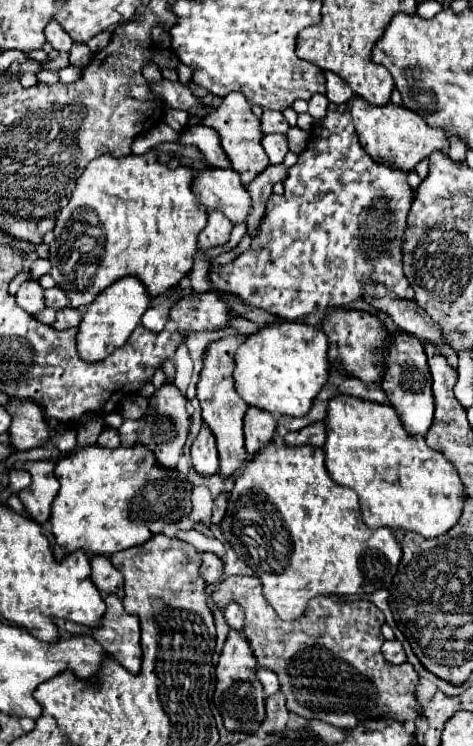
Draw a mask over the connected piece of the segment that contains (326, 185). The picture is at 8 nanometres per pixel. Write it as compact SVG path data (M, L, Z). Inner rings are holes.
M328 111L322 121L314 123L308 147L298 155L298 163L290 167L284 187L284 195L272 195L268 199L266 215L250 249L230 263L210 269L214 291L204 295L186 295L172 307L170 317L178 323L182 333L188 335L190 331L216 329L226 323L230 307L216 295L216 291L234 293L242 297L242 301L266 309L286 321L298 321L304 315L358 301L362 299L366 283L380 283L386 289L392 289L400 299L414 299L414 289L410 289L402 269L402 241L410 205L414 203L408 173L404 169L376 163L362 149L350 111Z

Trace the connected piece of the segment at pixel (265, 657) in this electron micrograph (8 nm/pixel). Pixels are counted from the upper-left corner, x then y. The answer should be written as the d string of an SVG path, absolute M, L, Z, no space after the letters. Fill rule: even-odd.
M226 577L216 583L212 601L218 607L226 607L230 601L238 601L246 613L242 633L250 641L258 665L274 671L280 679L280 689L286 695L286 707L290 713L296 713L304 719L320 719L342 729L354 729L362 721L382 719L384 715L398 719L400 723L418 721L422 709L418 705L416 689L420 683L418 673L410 663L390 665L382 657L382 625L384 613L372 601L340 601L336 597L318 597L314 599L306 613L296 621L282 621L270 603L262 597L262 583L258 577Z

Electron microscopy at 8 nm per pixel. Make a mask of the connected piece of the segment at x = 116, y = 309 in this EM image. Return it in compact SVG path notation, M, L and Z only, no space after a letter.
M122 277L108 289L104 289L94 303L90 303L80 321L78 333L78 353L84 361L100 361L118 349L130 333L140 325L144 311L150 307L150 295L138 277Z

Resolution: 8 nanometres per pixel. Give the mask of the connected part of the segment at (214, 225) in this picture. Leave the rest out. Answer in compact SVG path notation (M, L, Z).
M210 211L206 227L198 235L198 249L204 251L204 249L210 249L210 247L224 245L230 239L232 227L234 225L228 221L226 215L222 215L220 211Z

